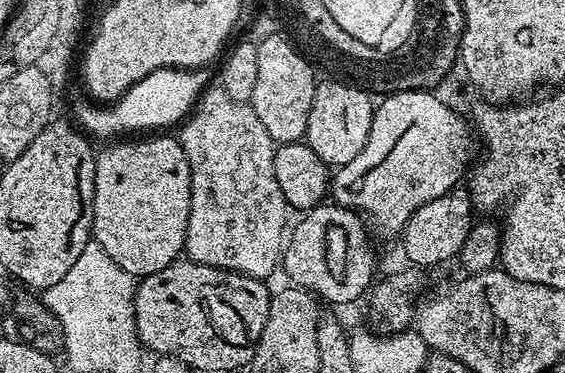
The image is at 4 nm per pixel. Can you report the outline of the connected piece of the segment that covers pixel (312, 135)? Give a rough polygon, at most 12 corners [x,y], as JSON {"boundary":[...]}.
{"boundary":[[362,85],[320,86],[307,146],[329,168],[365,148],[375,108]]}

